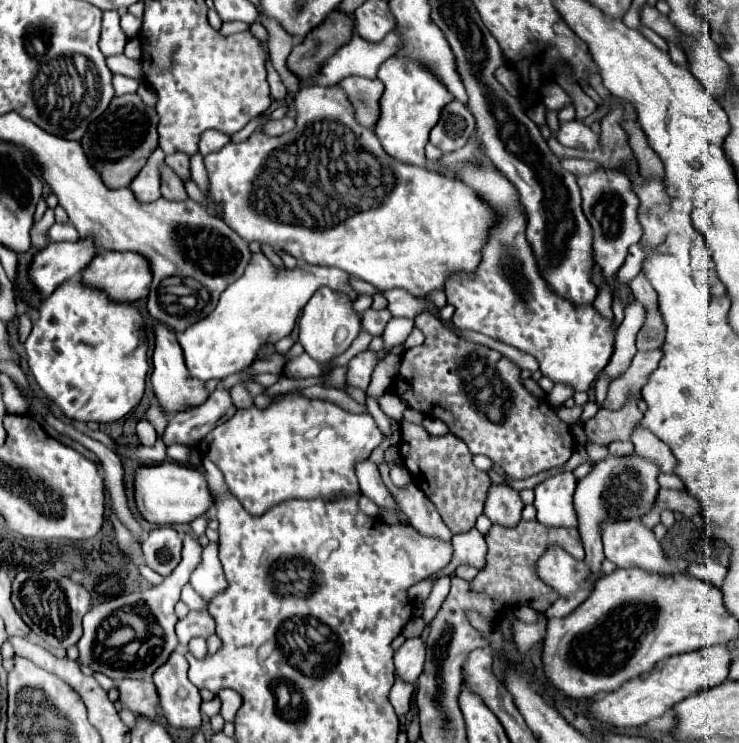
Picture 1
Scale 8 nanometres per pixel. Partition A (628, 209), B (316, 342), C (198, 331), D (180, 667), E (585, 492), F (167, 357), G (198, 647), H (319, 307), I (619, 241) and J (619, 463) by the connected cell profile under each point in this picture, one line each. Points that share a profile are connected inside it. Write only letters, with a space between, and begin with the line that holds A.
A I
B H
C
D
E J
F
G

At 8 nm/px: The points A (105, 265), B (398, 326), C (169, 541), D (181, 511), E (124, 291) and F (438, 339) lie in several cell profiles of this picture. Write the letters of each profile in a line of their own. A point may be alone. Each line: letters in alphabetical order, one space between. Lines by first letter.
A E
B
C
D
F

